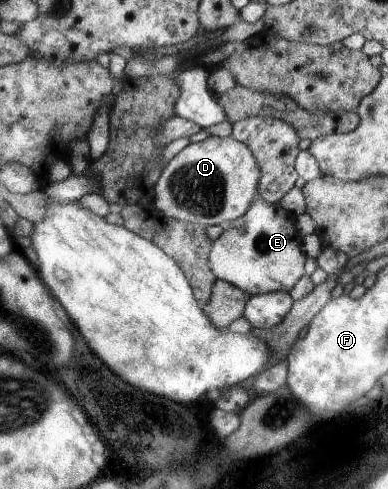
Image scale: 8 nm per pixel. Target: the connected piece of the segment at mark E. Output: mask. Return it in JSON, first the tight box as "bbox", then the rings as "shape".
{"bbox":[209,199,305,296],"shape":[[[256,199],[213,241],[209,266],[216,280],[222,280],[249,296],[266,292],[289,292],[303,275],[305,255],[299,249],[302,236],[295,228],[295,218],[267,201]]]}

